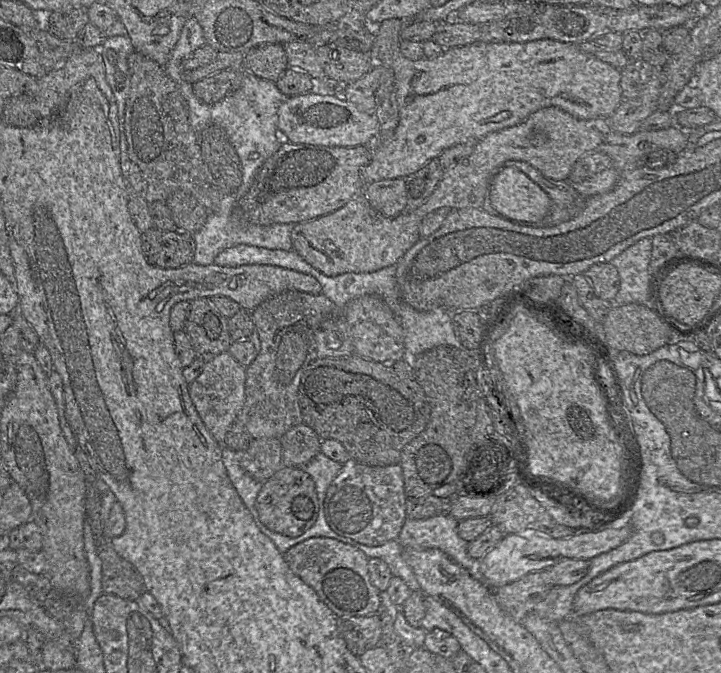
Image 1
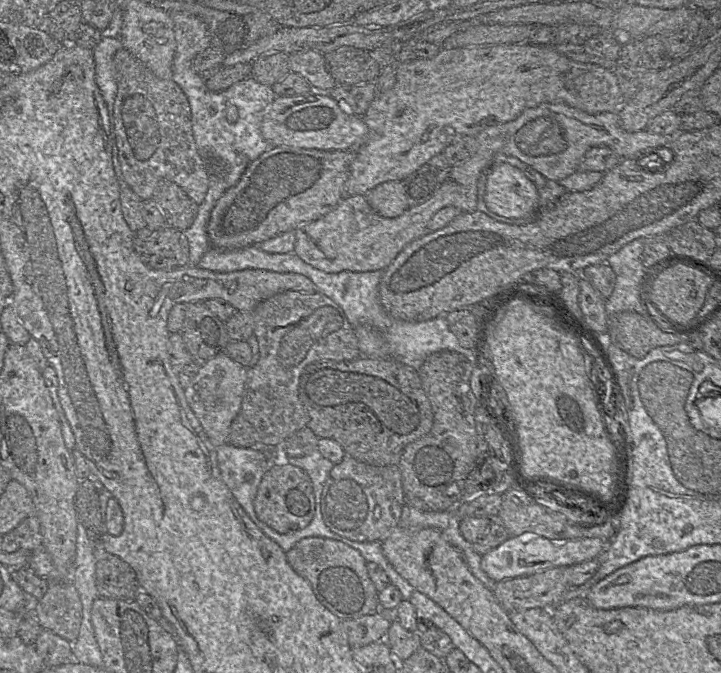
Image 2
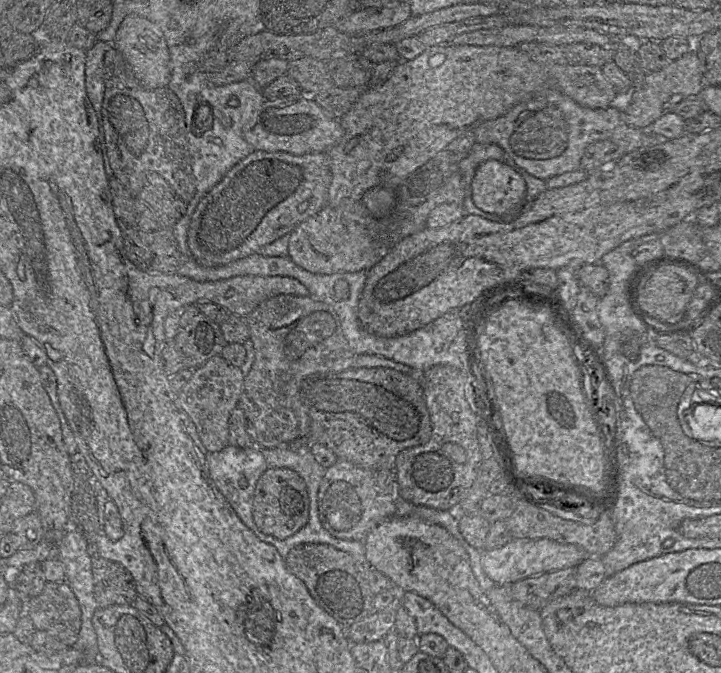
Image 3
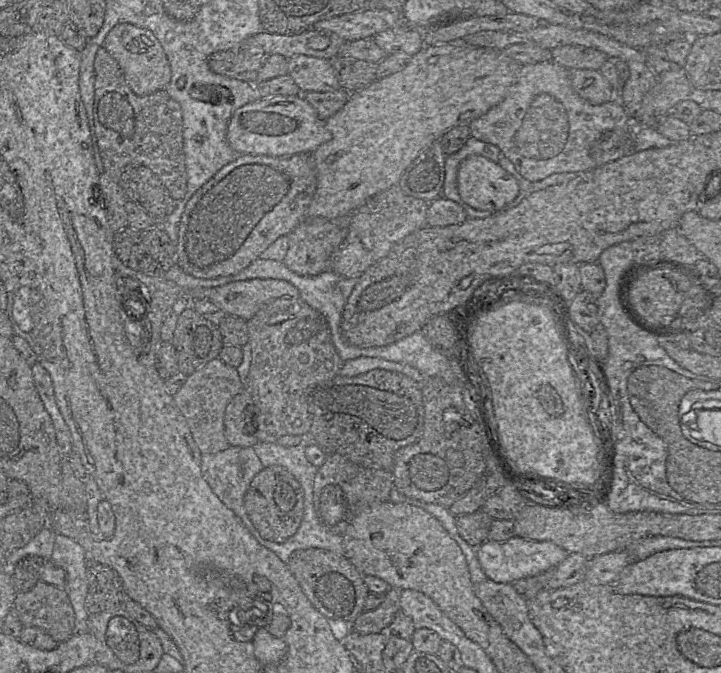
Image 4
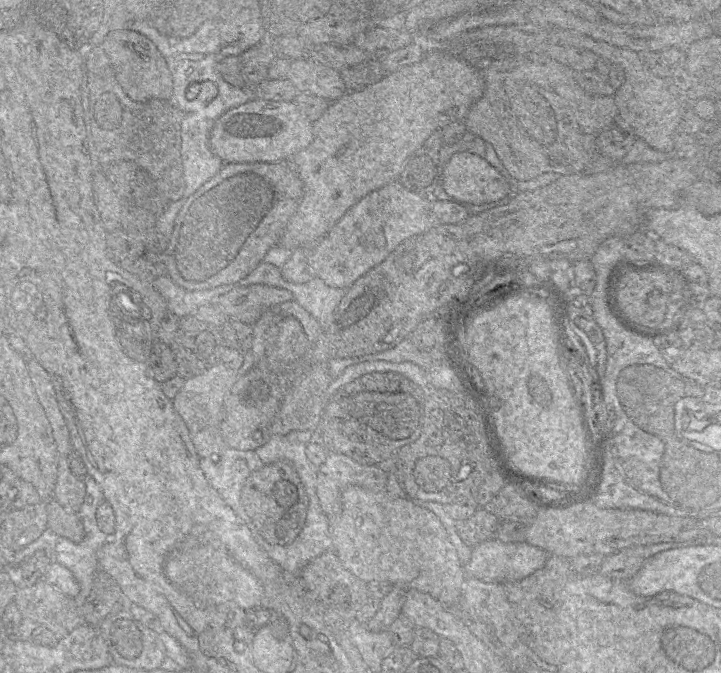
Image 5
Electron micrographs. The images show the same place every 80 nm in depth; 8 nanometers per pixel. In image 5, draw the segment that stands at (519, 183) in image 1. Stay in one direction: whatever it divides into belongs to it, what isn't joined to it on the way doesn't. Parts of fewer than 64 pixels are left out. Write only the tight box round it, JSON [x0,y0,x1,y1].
[441,152,510,205]

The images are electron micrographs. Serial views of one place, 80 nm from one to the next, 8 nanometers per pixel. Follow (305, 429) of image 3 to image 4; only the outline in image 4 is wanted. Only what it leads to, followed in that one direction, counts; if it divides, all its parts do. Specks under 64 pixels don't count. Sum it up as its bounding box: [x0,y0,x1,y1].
[244,297,344,443]

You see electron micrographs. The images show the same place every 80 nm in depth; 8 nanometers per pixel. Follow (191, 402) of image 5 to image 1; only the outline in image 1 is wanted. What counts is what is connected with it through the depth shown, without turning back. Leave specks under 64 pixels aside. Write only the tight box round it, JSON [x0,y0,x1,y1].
[189,352,246,443]

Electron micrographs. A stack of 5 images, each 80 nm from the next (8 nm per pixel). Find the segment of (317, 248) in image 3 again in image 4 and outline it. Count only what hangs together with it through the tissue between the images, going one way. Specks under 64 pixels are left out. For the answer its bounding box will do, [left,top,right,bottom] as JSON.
[282,214,351,276]

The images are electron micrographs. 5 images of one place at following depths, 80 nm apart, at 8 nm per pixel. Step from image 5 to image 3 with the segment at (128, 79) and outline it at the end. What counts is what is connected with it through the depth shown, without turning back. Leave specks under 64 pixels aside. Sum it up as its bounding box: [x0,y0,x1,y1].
[111,14,170,89]

